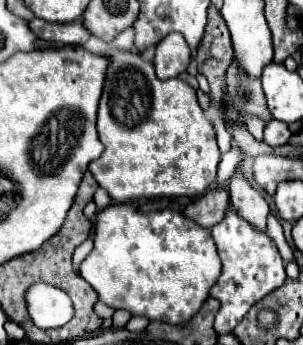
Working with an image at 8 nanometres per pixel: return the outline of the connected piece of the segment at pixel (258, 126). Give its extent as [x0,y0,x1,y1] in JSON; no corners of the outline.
[236,113,265,140]

